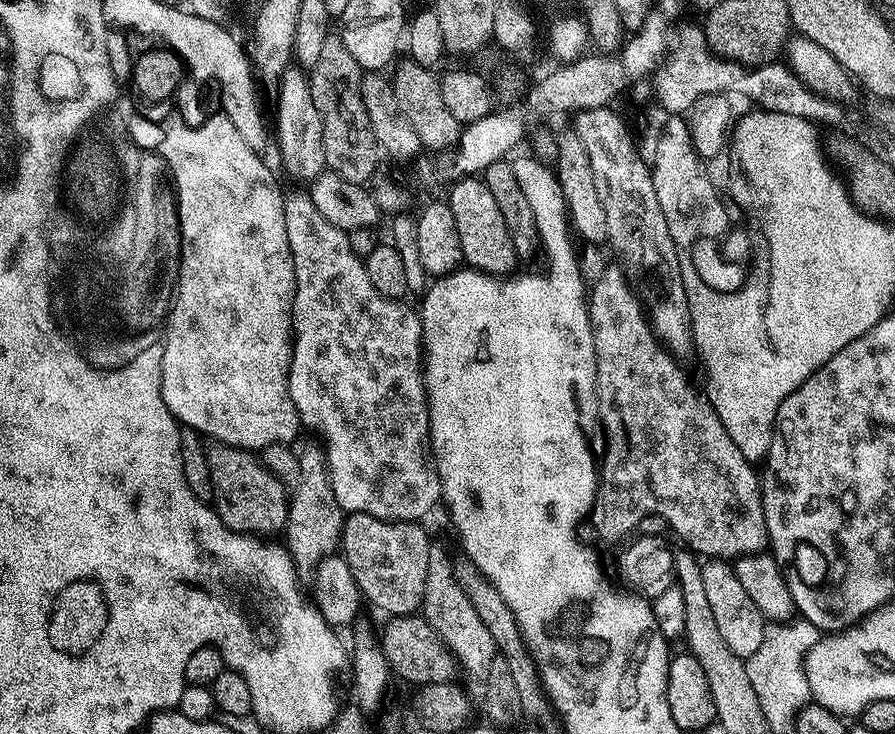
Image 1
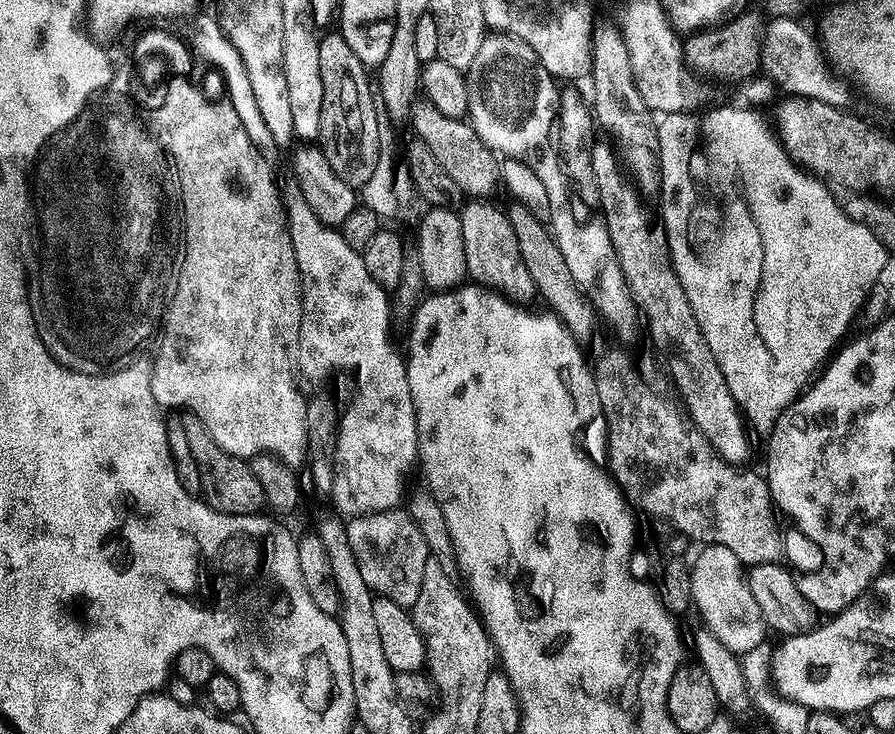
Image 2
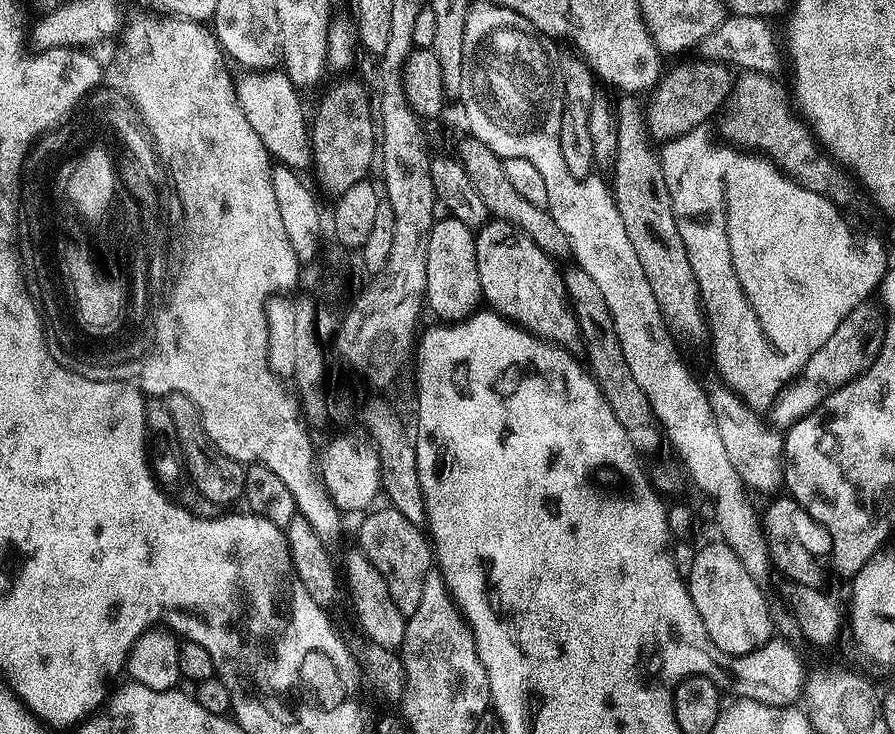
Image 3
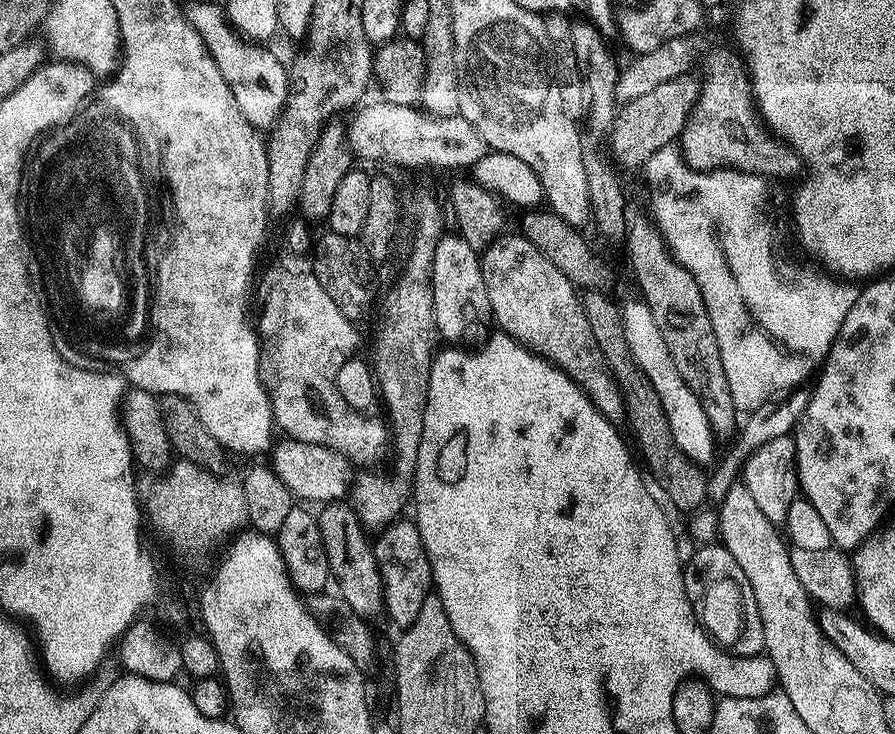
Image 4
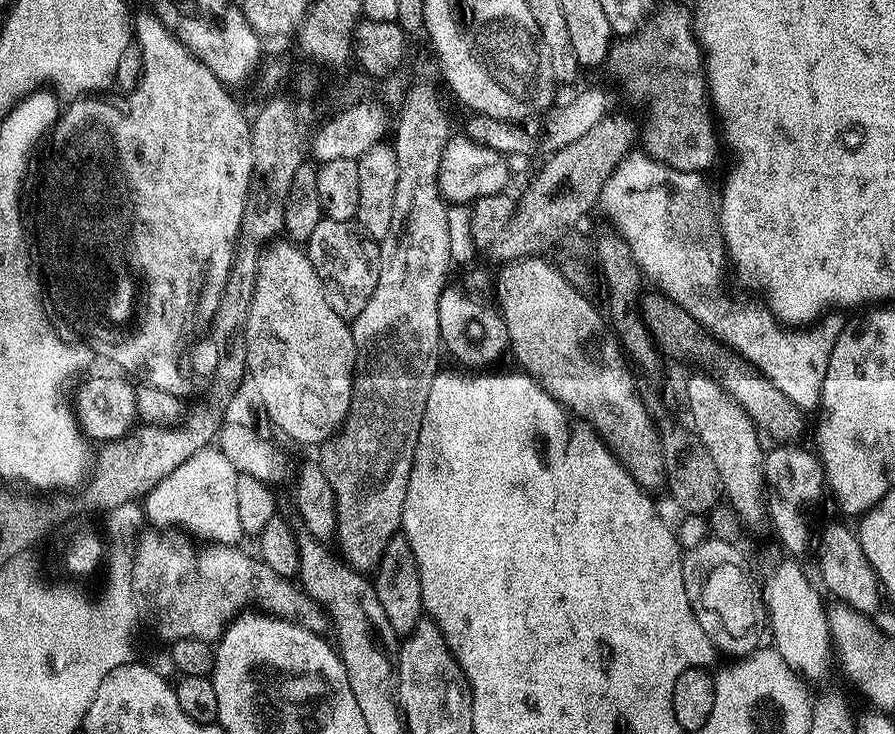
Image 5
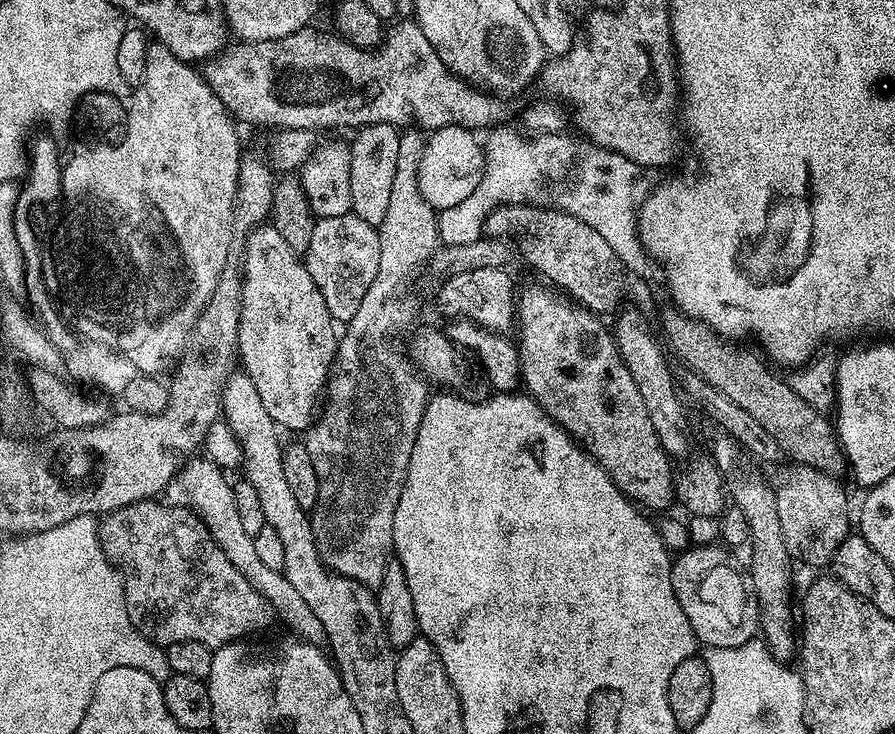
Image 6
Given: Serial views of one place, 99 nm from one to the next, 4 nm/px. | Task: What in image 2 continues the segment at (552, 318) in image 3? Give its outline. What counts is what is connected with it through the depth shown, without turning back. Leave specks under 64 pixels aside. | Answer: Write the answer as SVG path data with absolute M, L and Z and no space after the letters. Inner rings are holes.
M476 198L459 209L468 276L508 300L521 306L527 305L527 300L535 301L538 296L534 278L530 278L530 270L526 270L526 262L522 260L522 250L518 248L518 238L514 238L514 226L510 226L507 211L488 203L492 202Z

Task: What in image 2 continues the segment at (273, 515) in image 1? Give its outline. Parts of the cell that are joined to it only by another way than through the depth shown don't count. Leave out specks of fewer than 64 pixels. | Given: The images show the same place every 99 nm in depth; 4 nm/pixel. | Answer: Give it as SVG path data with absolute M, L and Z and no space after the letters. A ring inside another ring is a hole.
M185 411L180 416L182 427L186 429L186 439L190 445L190 455L198 462L199 495L215 512L225 512L227 516L250 516L259 513L265 507L262 486L258 486L258 478L254 478L254 470L250 470L248 460L239 456L231 456L214 438L210 438L210 430L193 412Z

